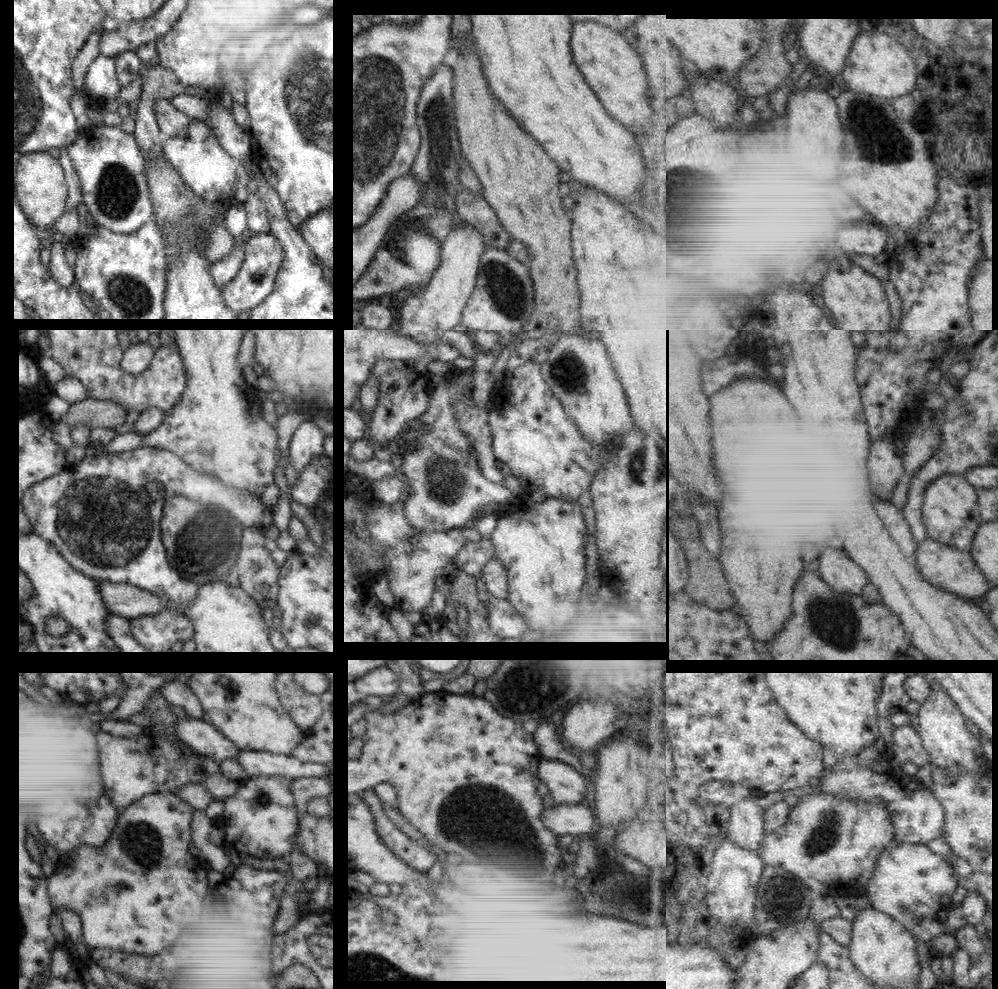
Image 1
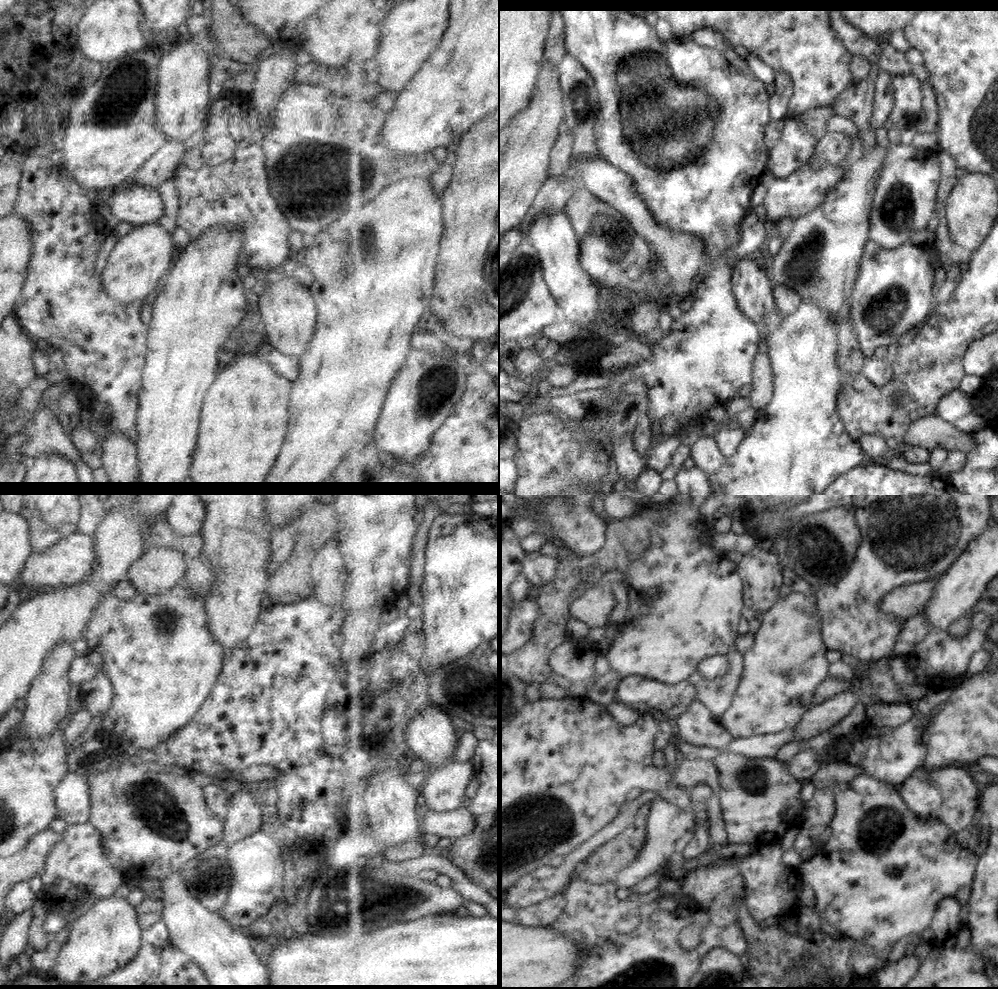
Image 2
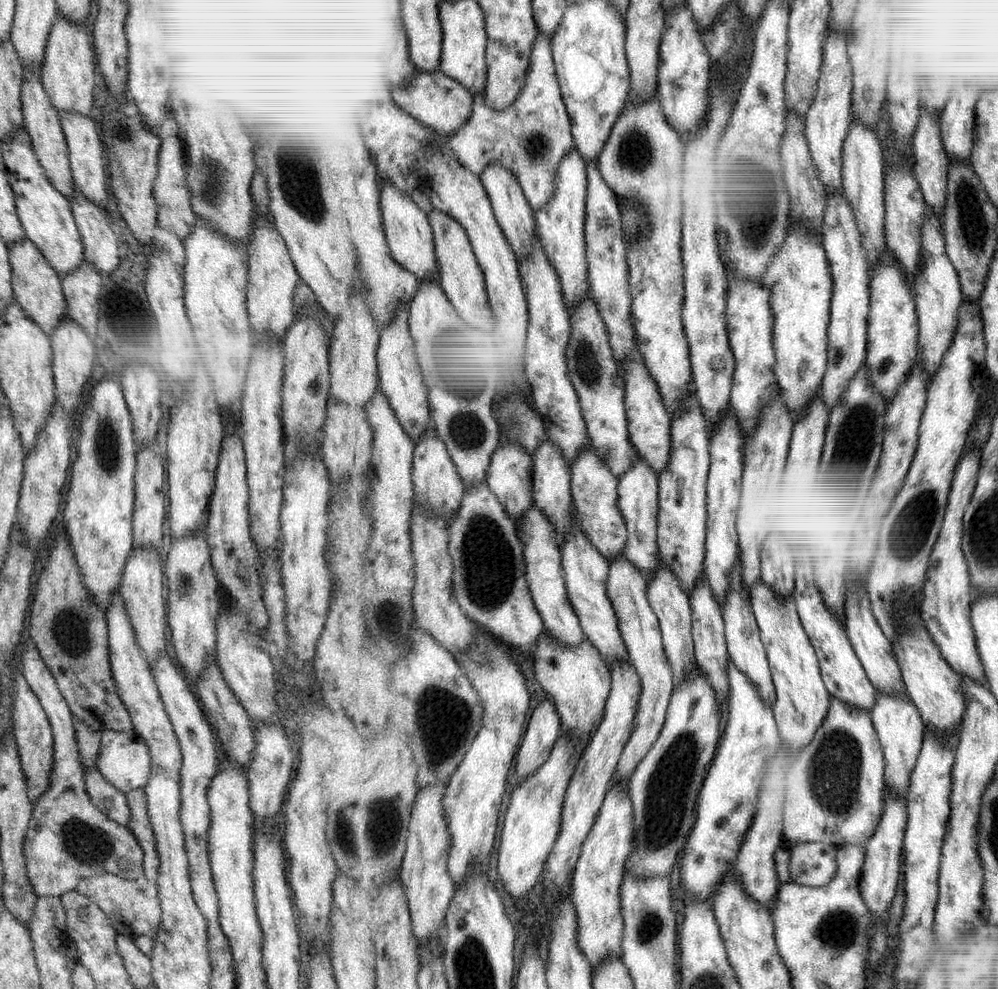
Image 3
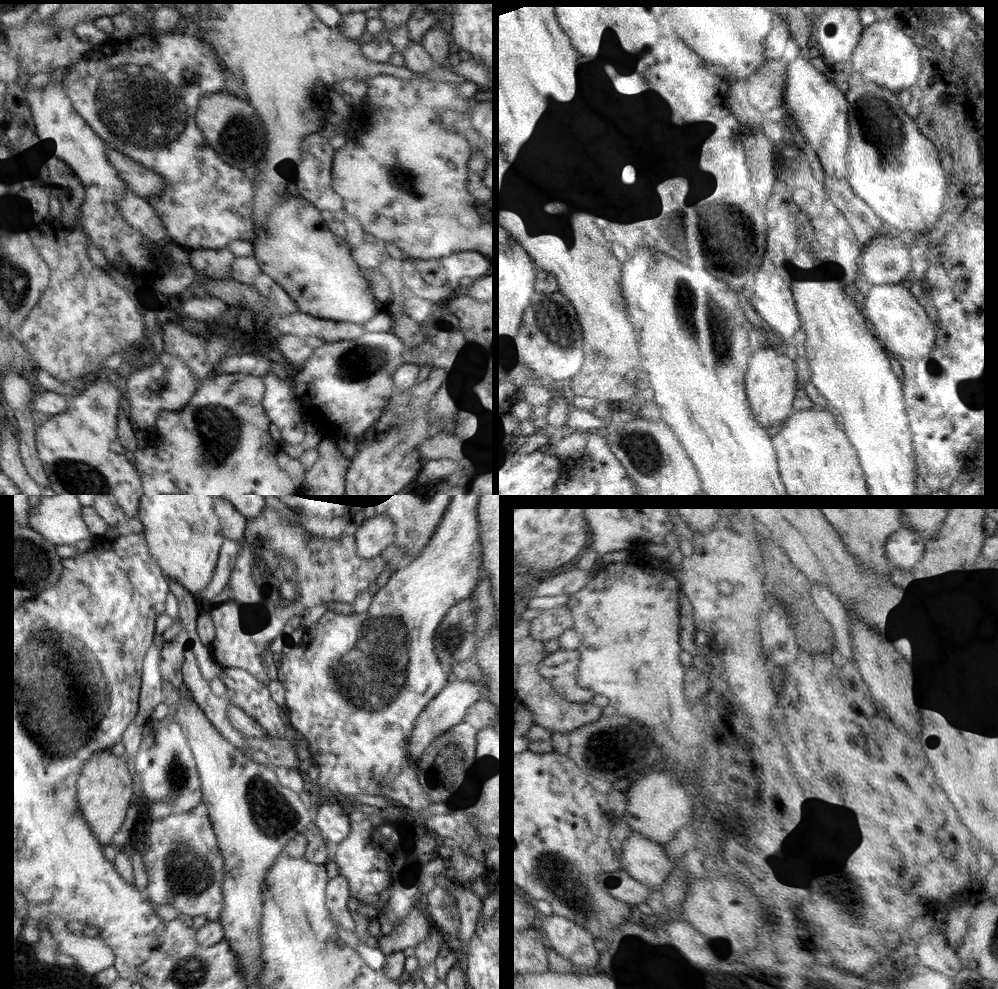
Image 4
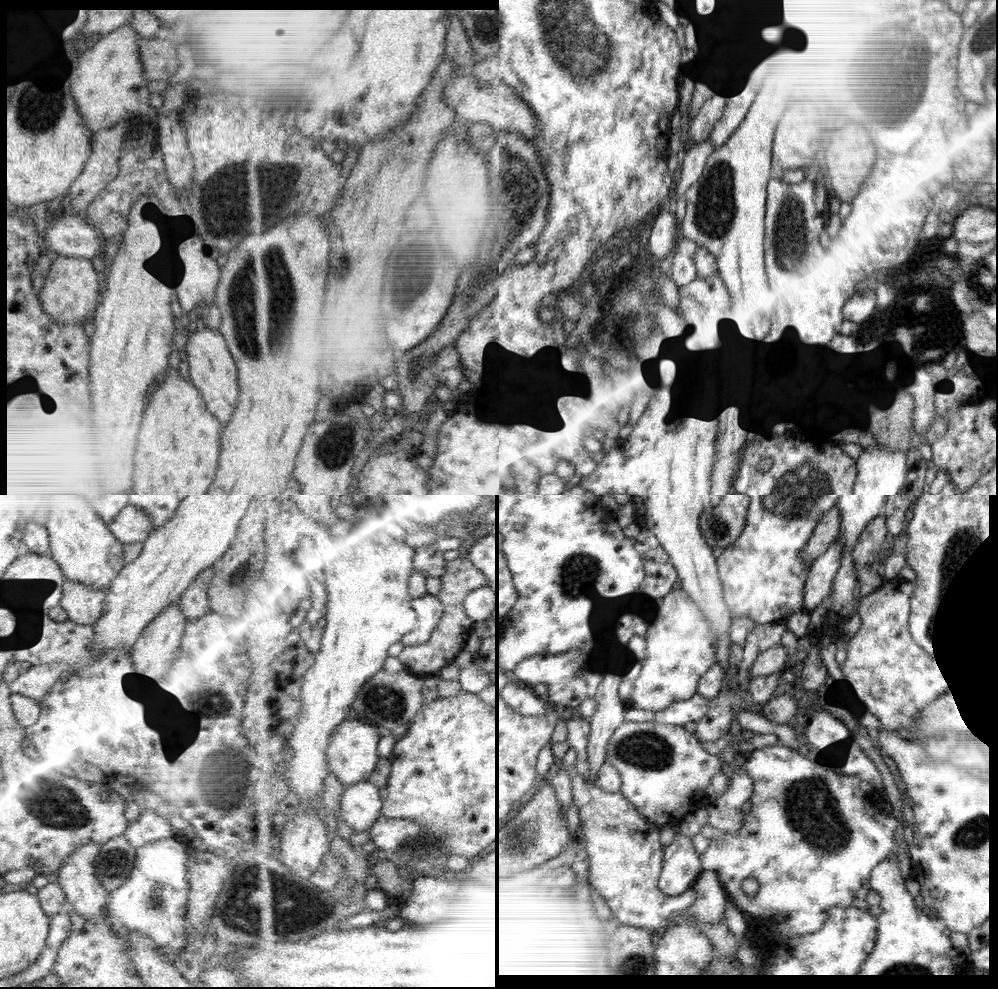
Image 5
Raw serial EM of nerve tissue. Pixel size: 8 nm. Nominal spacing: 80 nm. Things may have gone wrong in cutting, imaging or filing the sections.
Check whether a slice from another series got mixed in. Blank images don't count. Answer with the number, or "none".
3

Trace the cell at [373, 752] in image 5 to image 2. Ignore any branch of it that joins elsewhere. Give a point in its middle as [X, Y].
[434, 739]

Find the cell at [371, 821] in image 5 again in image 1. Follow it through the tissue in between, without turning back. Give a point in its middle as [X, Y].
[566, 785]

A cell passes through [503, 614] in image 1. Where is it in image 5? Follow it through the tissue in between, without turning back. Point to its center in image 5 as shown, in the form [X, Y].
[429, 609]

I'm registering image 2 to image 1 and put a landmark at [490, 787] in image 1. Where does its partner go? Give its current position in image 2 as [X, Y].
[524, 793]

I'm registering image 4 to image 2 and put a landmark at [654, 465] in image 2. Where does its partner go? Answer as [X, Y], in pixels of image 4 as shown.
[411, 38]

